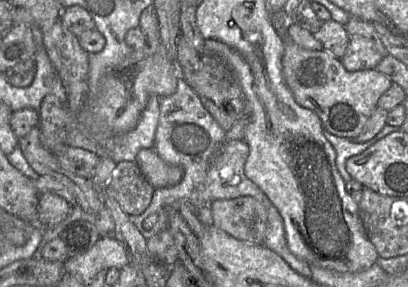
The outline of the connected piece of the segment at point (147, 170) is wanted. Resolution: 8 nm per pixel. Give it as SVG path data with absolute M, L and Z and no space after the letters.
M154 148L141 149L137 154L136 163L155 189L174 186L184 175L181 167L166 163Z

